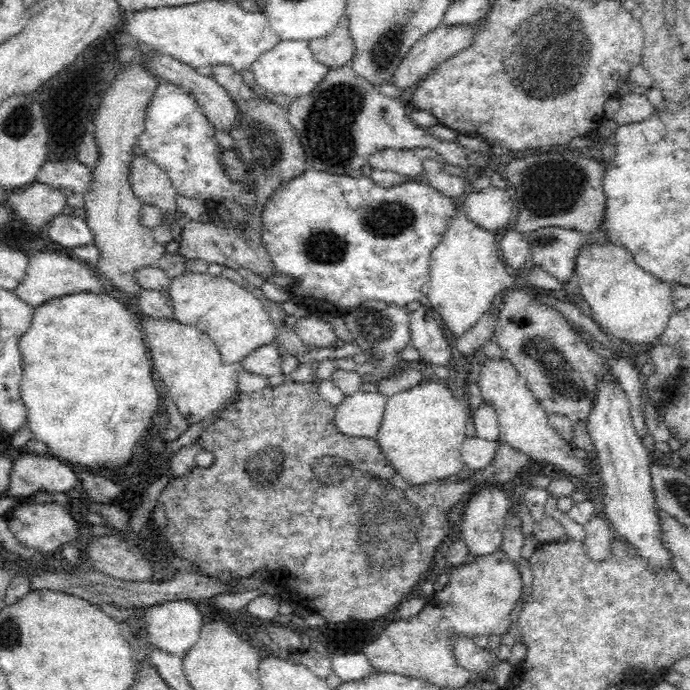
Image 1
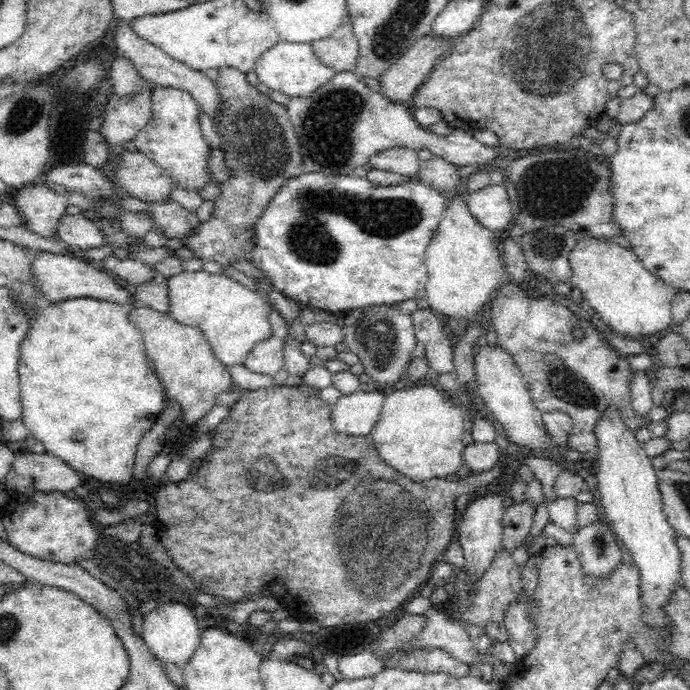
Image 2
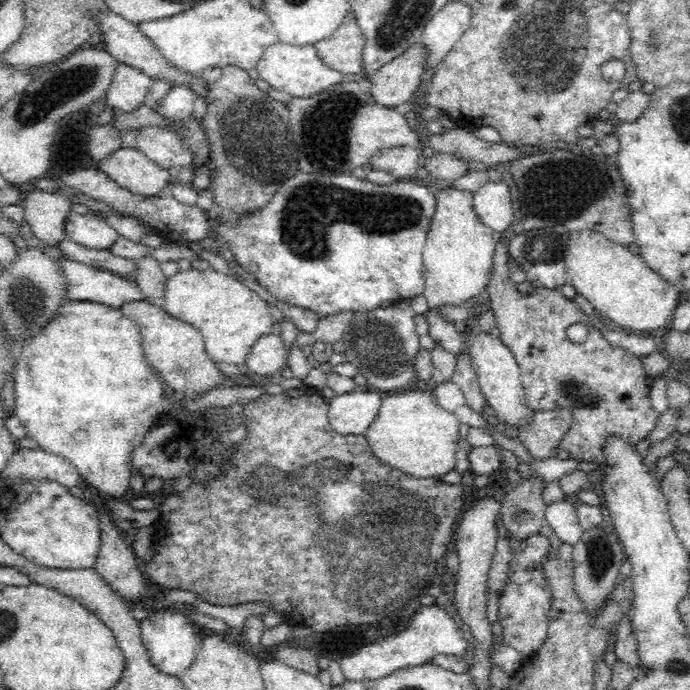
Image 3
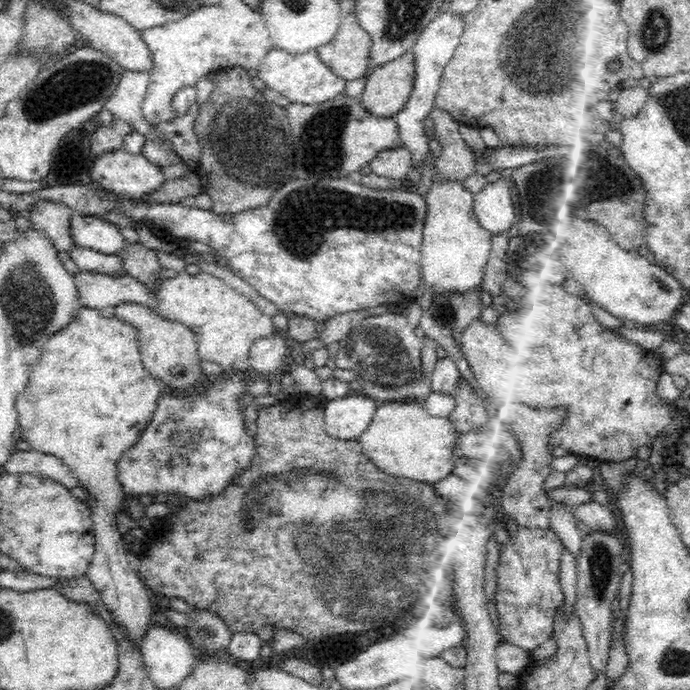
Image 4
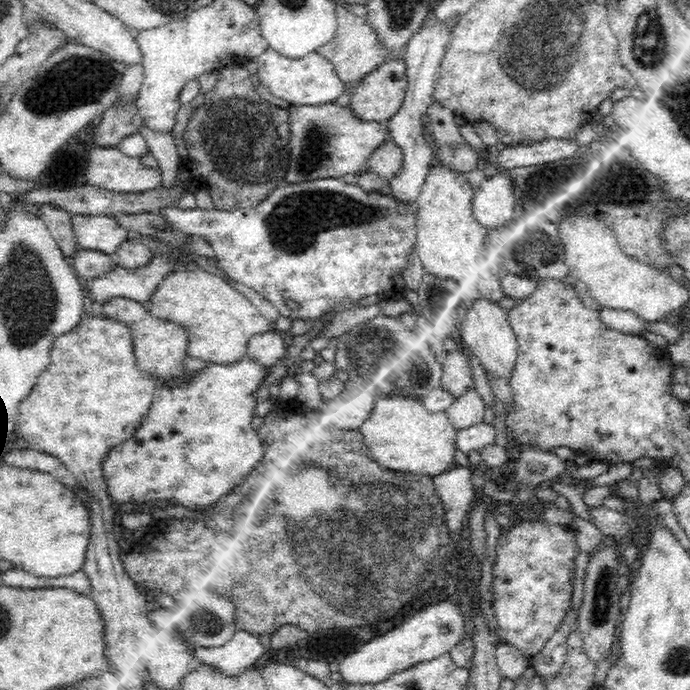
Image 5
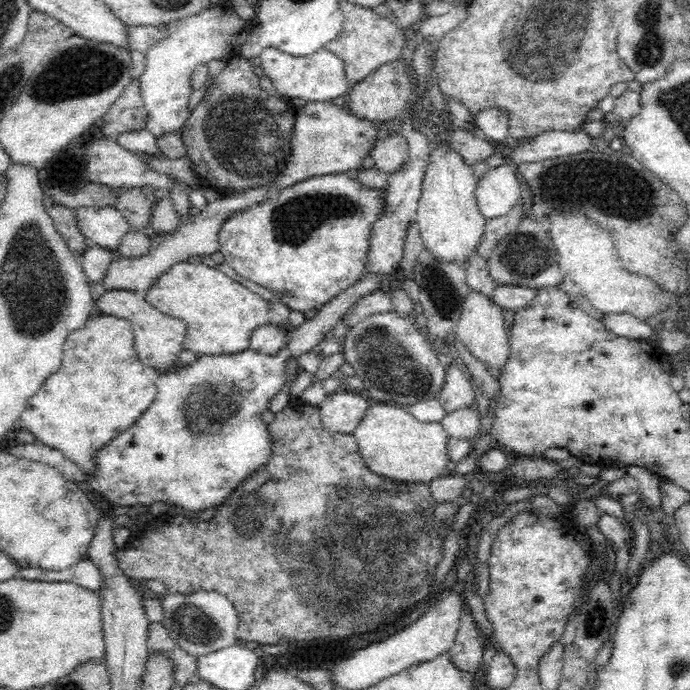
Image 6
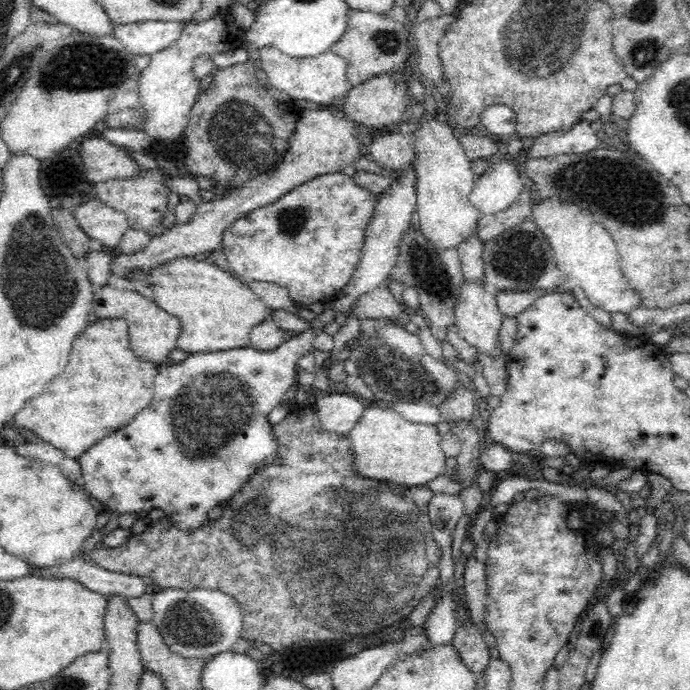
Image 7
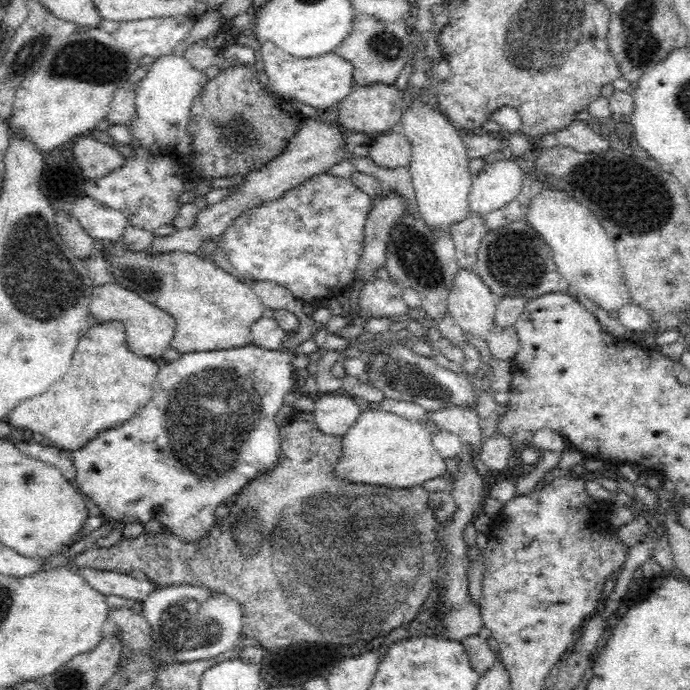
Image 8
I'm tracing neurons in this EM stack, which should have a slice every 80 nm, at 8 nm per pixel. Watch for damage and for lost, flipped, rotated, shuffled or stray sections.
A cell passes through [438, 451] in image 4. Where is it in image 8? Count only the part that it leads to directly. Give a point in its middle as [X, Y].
[384, 450]

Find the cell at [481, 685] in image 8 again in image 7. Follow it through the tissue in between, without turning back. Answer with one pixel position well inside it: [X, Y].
[498, 675]

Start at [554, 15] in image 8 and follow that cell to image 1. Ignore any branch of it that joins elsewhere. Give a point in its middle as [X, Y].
[539, 74]

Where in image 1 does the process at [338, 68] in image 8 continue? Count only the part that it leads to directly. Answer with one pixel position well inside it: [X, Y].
[291, 70]

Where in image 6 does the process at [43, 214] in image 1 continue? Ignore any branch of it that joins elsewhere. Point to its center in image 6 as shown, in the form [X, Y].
[65, 221]

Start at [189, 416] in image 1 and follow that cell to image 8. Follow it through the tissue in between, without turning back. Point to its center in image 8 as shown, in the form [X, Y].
[149, 332]

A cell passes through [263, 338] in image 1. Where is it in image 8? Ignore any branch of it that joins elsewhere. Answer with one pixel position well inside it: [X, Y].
[213, 311]

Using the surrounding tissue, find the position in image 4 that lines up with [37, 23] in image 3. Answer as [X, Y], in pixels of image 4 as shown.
[36, 28]

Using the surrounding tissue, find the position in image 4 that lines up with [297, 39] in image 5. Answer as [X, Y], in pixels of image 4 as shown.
[300, 39]

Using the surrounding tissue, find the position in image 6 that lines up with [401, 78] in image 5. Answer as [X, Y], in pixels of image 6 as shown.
[405, 73]

